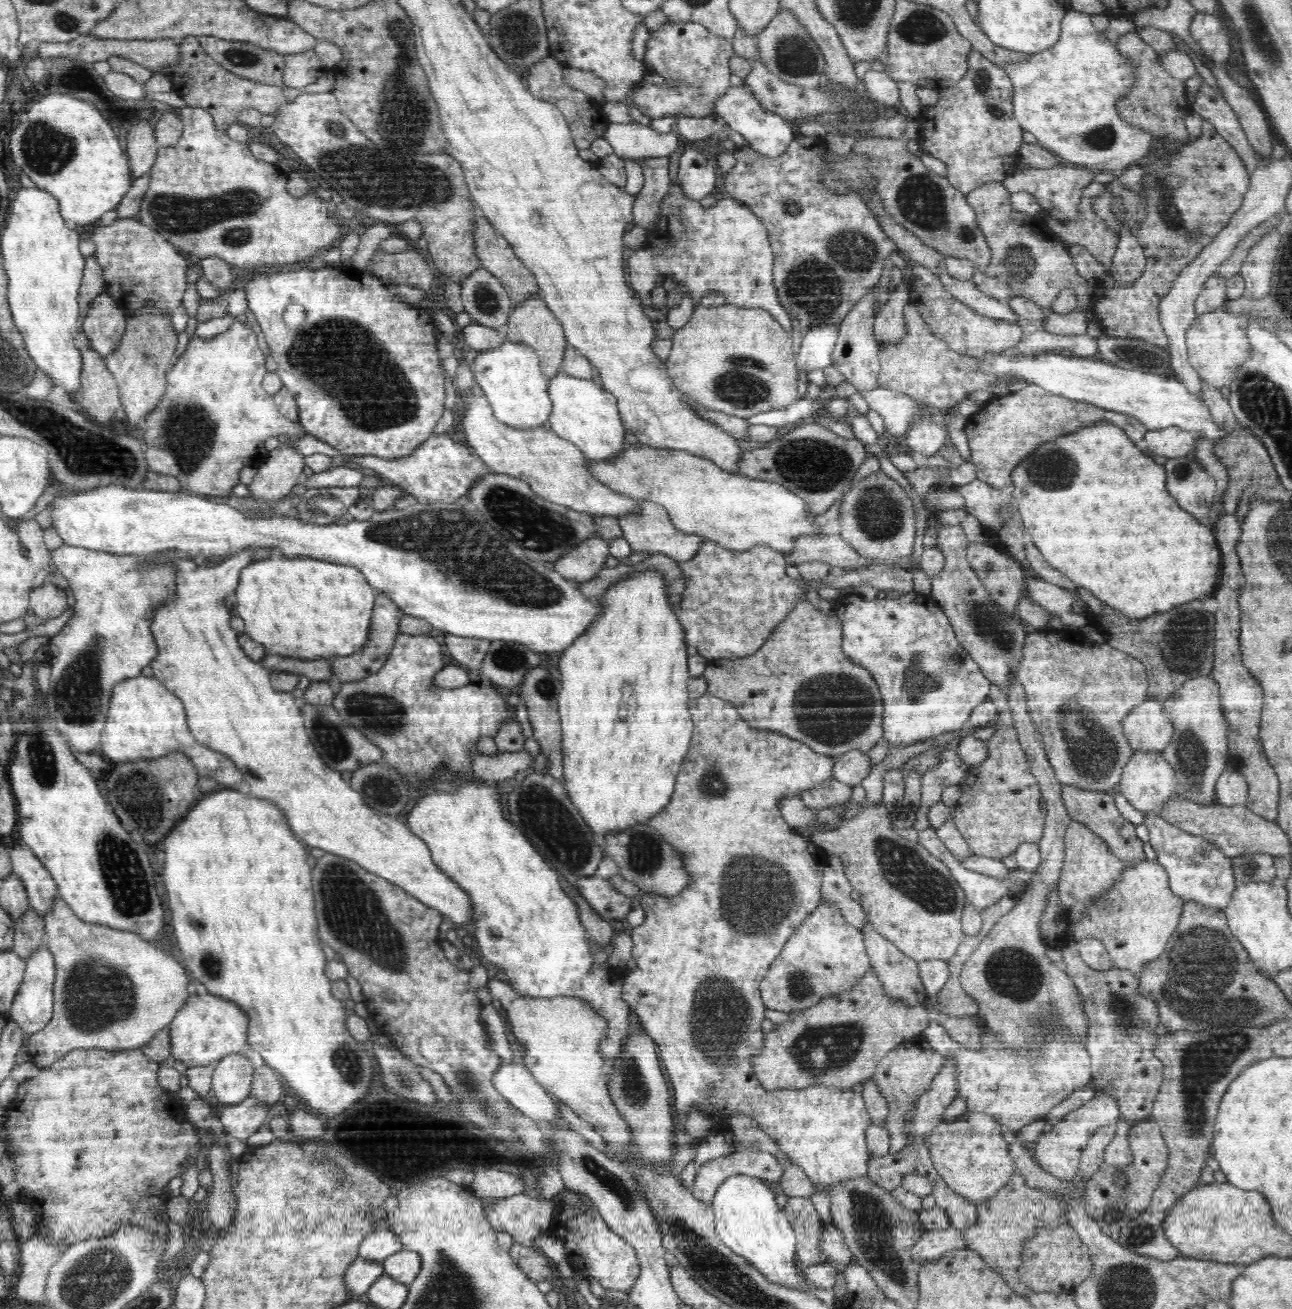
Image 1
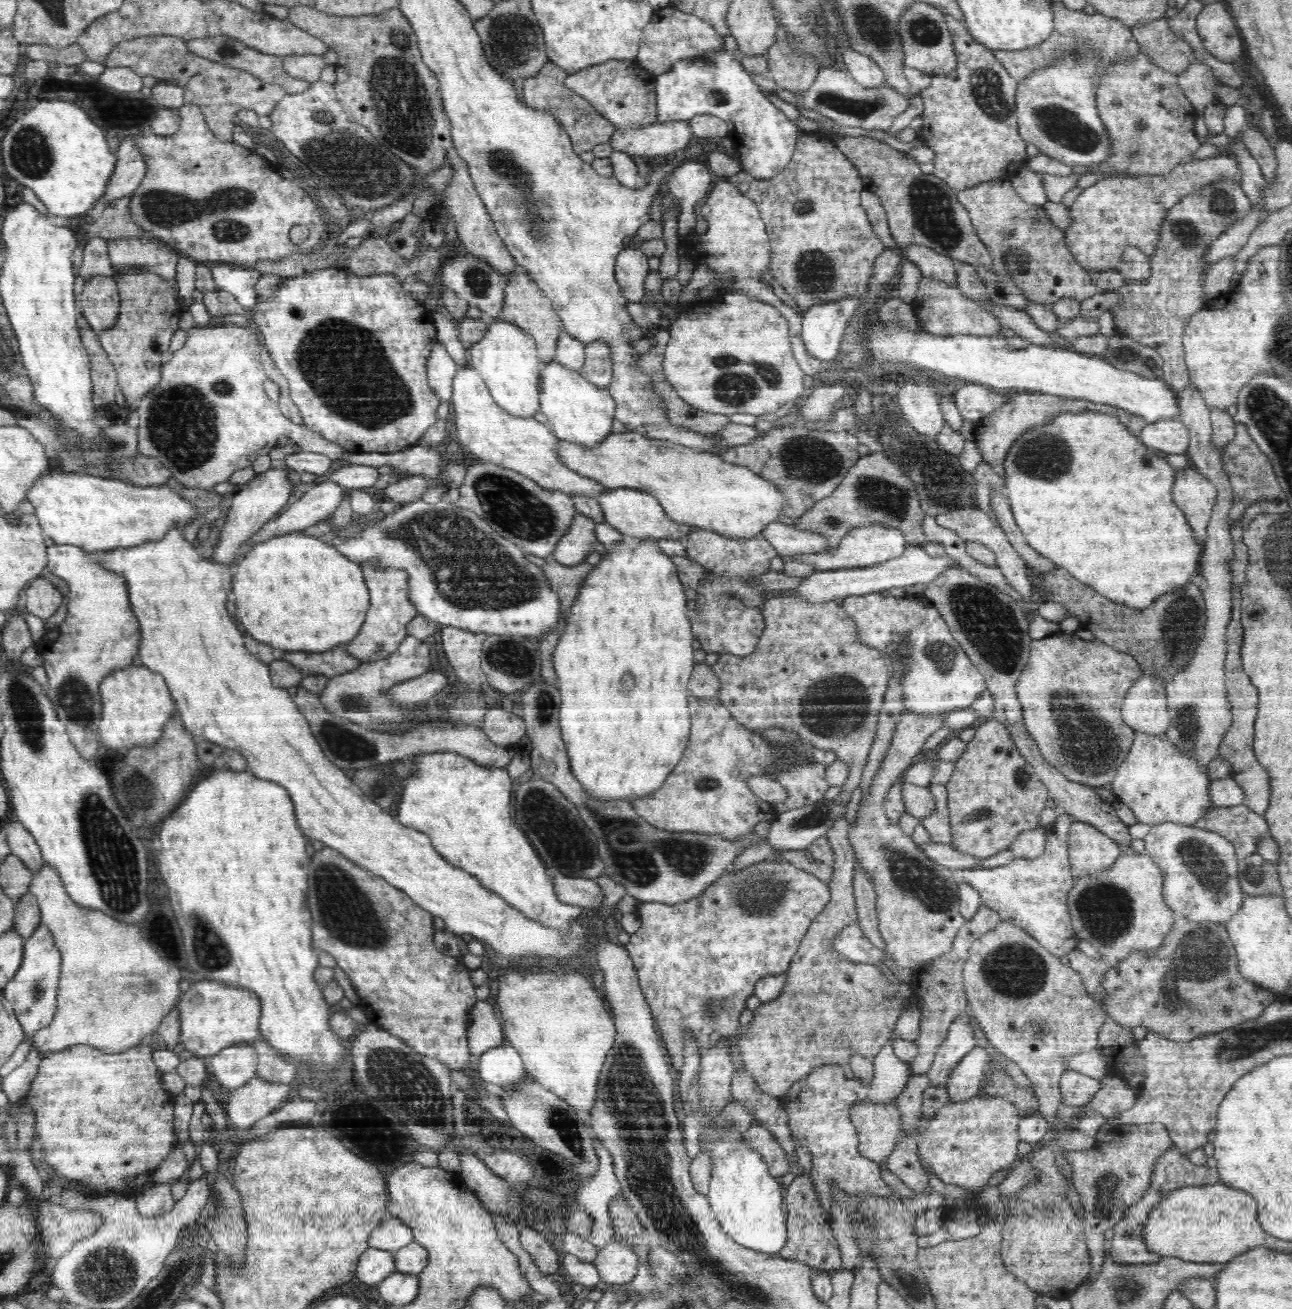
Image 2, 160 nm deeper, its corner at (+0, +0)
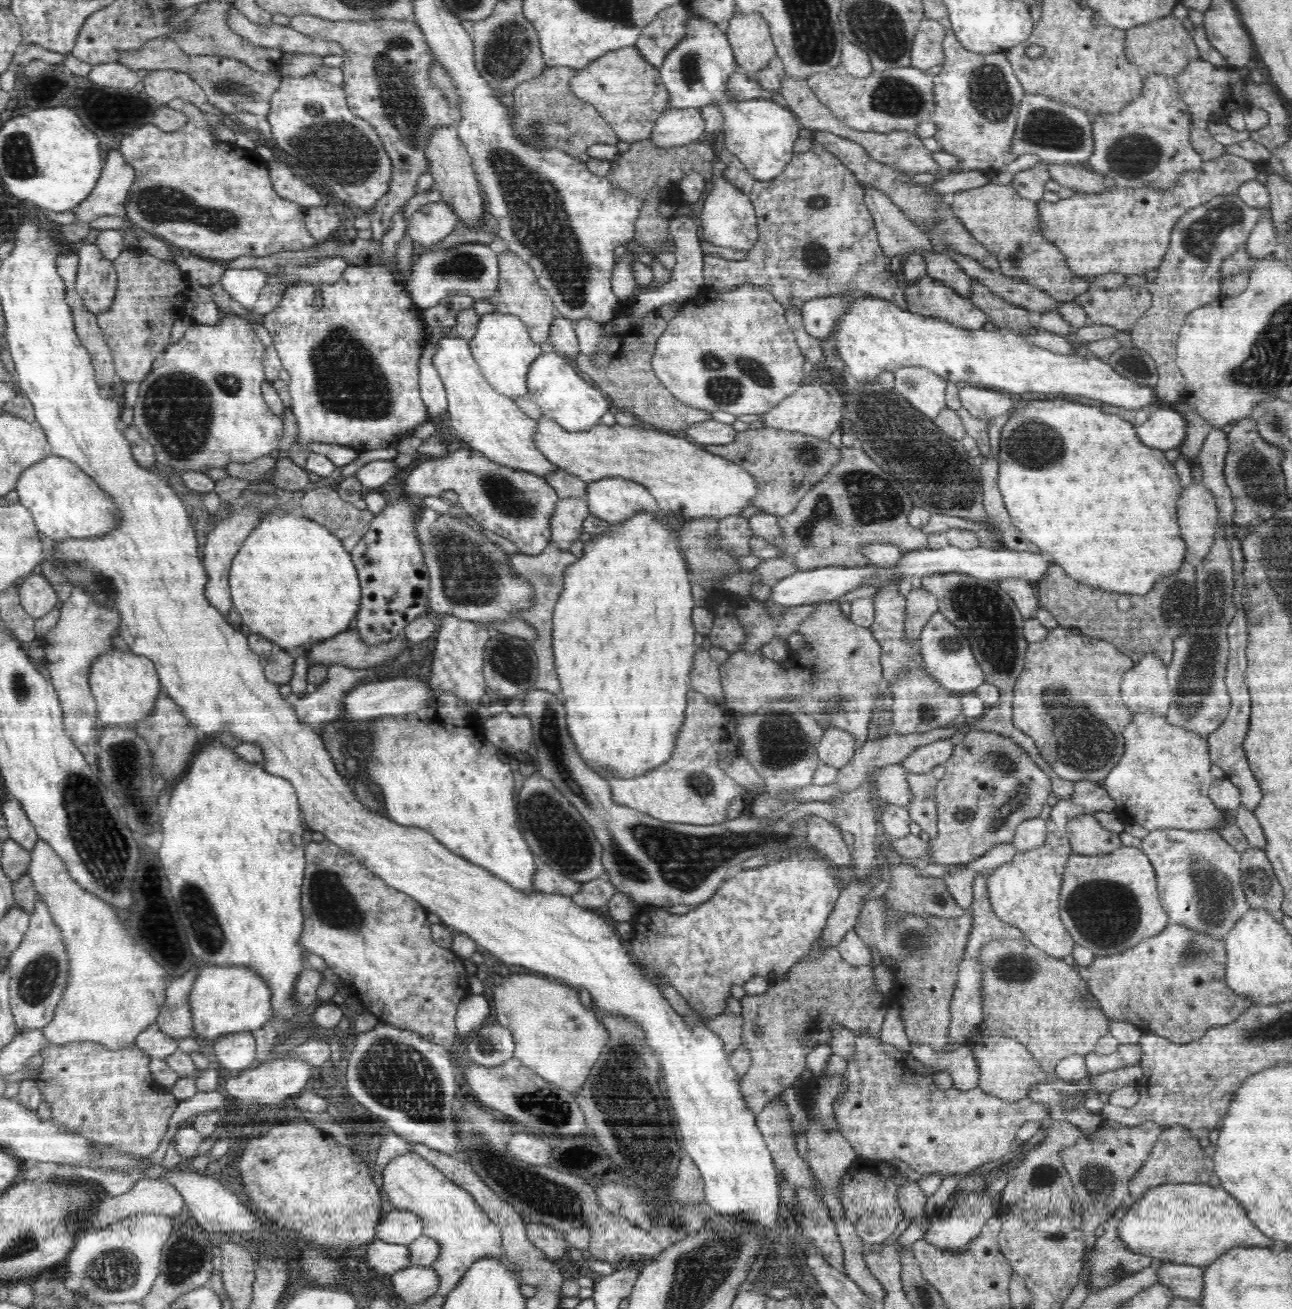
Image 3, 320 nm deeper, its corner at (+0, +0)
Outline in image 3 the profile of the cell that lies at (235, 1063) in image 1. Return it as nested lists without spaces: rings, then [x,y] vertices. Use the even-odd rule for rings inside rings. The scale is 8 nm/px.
[[[252,1032],[222,1036],[216,1040],[214,1045],[217,1064],[228,1070],[231,1075],[236,1075],[250,1066],[255,1066],[256,1051],[256,1039]]]

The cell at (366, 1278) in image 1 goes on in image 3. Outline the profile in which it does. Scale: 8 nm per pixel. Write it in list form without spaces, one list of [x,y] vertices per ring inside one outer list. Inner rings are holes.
[[[376,1238],[369,1243],[364,1268],[376,1270],[378,1274],[394,1274],[412,1265],[409,1252],[408,1245],[390,1244]]]

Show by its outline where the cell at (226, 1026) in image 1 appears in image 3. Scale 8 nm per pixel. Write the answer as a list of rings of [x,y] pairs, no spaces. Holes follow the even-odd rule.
[[[205,966],[189,994],[189,1014],[192,1016],[193,1036],[218,1040],[230,1034],[252,1032],[272,1018],[272,993],[256,973],[246,967]]]

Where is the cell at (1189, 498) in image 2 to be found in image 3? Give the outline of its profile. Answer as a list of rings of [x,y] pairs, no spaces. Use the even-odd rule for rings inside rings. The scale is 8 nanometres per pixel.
[[[1190,484],[1177,500],[1179,531],[1190,554],[1204,558],[1215,540],[1218,526],[1216,497],[1204,484]]]

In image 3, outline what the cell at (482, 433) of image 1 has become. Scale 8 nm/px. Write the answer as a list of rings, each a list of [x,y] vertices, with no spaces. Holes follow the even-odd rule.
[[[452,331],[434,341],[438,350],[432,358],[431,367],[438,371],[444,384],[448,398],[447,411],[456,436],[466,442],[470,449],[484,453],[490,460],[510,469],[534,473],[544,478],[560,469],[539,451],[534,441],[539,433],[538,422],[520,411],[513,400],[502,397],[489,386],[469,350],[469,341],[454,335]]]

